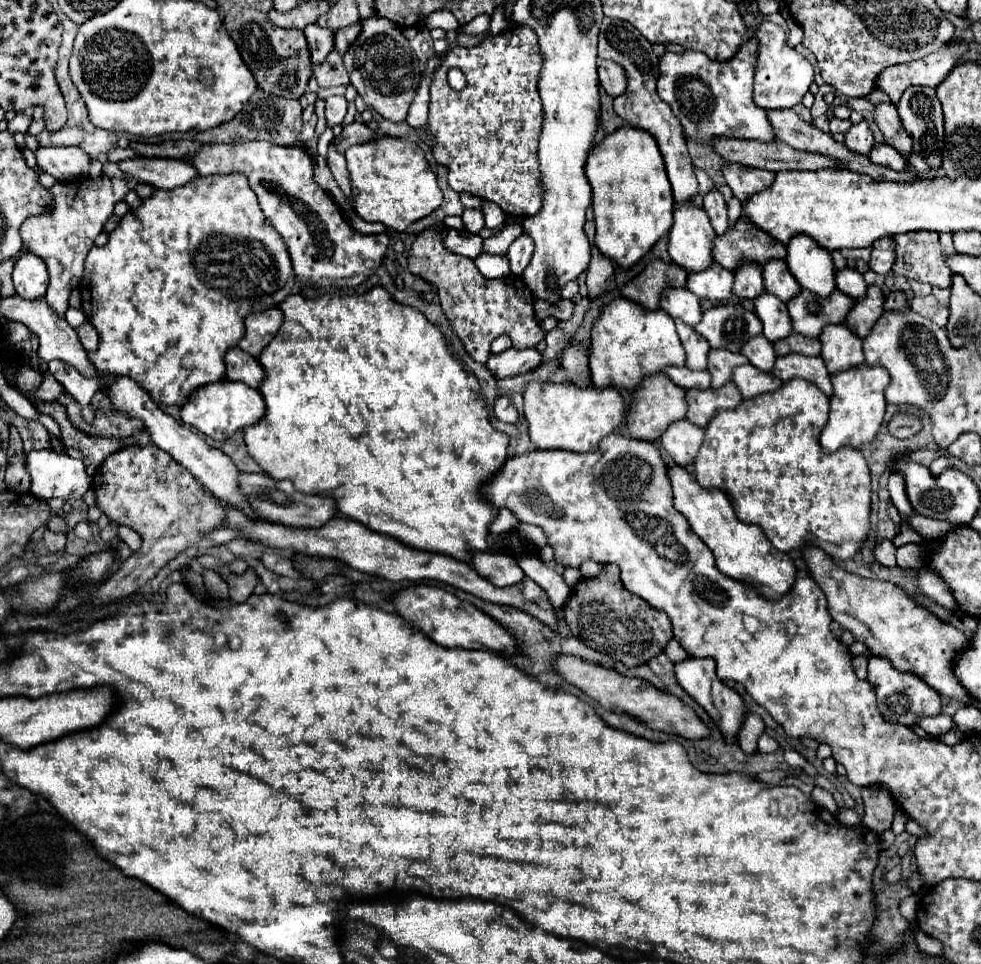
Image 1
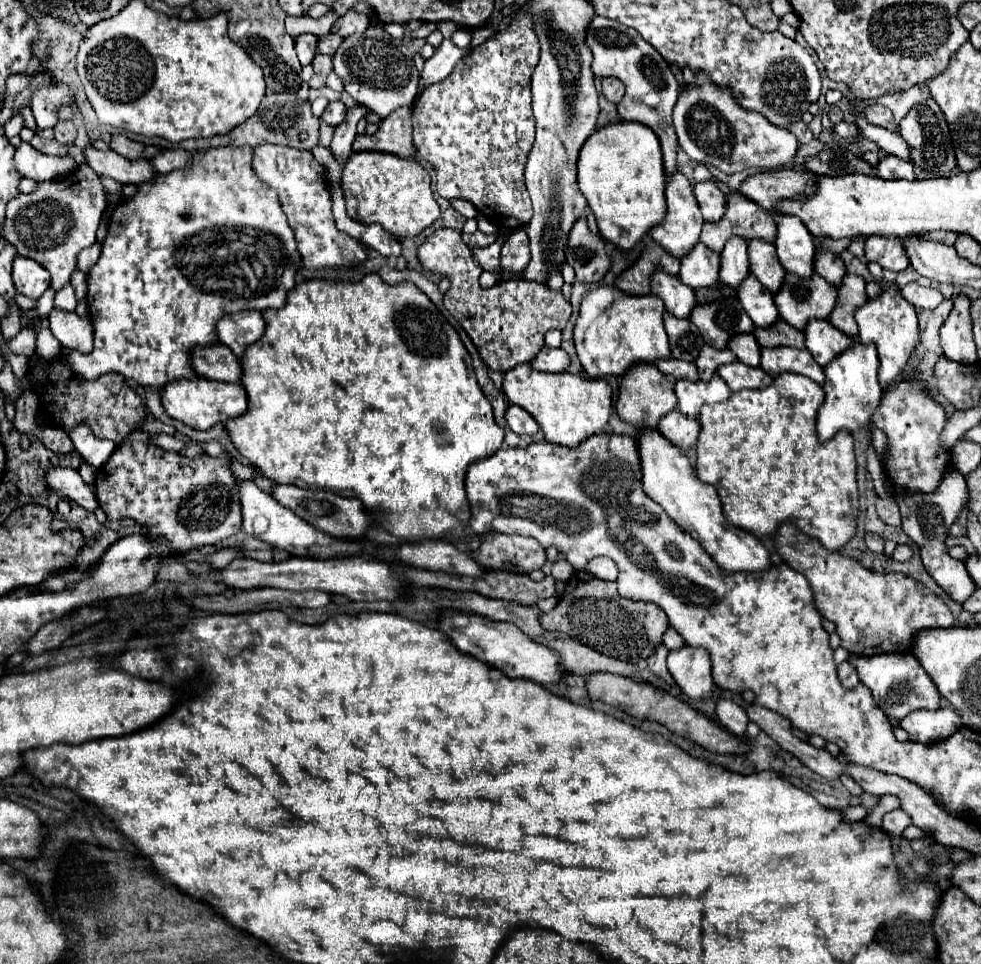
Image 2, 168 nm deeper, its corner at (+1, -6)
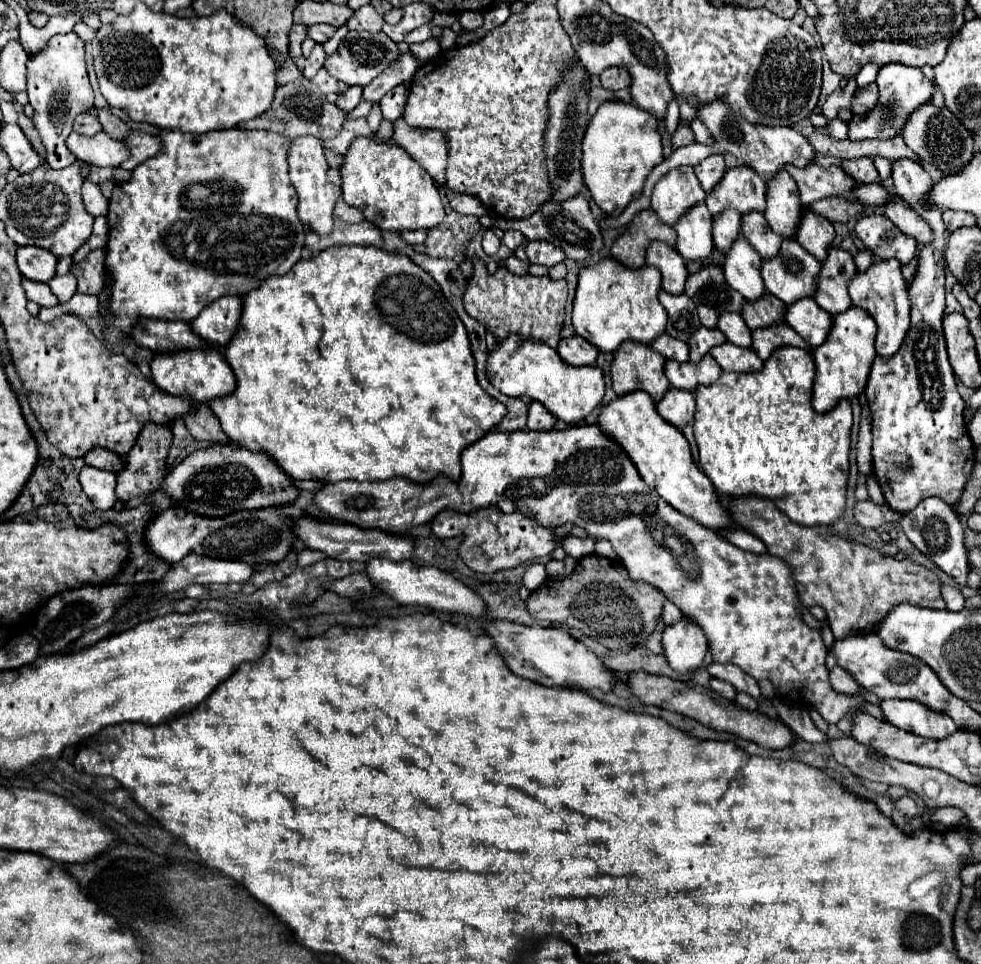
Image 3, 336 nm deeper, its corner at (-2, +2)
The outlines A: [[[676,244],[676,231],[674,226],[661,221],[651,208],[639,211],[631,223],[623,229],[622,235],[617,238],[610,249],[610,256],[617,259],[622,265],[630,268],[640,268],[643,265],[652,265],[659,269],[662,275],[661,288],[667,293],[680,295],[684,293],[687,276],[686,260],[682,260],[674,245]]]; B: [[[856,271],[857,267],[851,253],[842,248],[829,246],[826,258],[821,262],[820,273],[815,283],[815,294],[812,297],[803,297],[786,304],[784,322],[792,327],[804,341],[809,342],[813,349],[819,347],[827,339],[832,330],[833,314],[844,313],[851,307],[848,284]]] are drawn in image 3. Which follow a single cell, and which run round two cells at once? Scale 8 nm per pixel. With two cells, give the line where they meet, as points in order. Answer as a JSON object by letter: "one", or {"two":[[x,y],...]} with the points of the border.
{"A":{"two":[[673,246],[664,240],[655,239],[645,251],[644,260],[646,263]]},"B":{"two":[[812,297],[823,309],[832,315]]}}

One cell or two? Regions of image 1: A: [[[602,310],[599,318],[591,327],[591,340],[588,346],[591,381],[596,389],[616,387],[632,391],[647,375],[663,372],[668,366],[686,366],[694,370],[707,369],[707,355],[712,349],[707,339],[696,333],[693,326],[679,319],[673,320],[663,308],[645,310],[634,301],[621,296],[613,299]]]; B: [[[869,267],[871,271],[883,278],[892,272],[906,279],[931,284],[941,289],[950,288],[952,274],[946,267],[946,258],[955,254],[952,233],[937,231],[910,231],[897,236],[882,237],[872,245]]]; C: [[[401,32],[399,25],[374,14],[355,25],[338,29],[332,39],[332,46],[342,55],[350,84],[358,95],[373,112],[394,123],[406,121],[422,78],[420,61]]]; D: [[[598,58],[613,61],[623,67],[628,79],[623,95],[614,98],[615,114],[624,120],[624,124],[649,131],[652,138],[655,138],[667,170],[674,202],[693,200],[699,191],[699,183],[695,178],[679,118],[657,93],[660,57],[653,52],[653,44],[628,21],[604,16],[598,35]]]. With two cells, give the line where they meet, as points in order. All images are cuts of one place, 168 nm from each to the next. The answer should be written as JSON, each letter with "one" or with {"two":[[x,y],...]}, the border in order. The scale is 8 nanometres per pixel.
{"A":{"two":[[674,320],[676,333],[685,353],[686,365]]},"B":{"two":[[894,236],[896,257],[891,268],[892,271]]},"C":{"two":[[360,22],[358,34],[343,52],[342,56]]},"D":"one"}

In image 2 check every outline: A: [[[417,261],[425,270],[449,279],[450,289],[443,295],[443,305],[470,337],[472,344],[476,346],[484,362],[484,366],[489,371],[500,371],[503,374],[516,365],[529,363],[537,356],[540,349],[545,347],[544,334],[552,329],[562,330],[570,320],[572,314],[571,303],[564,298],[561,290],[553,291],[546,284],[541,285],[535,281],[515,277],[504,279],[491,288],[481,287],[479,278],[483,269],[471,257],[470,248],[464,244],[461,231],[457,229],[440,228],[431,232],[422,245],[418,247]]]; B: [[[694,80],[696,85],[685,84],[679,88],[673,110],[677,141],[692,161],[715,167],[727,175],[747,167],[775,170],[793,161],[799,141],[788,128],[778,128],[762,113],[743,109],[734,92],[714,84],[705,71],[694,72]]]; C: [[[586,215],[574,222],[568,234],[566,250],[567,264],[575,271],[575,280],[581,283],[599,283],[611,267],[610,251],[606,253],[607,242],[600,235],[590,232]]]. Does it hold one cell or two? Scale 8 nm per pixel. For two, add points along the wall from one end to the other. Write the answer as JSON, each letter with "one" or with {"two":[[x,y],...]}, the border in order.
{"A":"one","B":"one","C":"one"}

